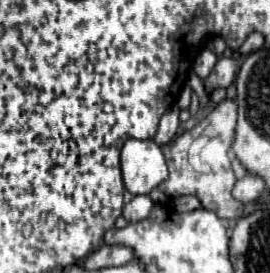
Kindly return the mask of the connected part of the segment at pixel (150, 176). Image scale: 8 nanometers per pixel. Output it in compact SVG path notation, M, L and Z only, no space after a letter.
M129 139L121 149L121 171L125 189L133 195L149 195L169 177L163 151L153 139Z

